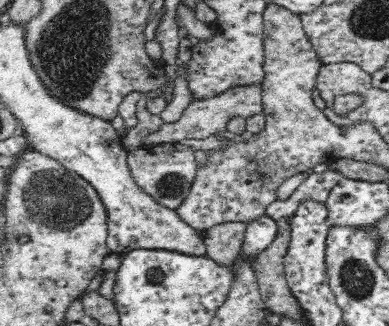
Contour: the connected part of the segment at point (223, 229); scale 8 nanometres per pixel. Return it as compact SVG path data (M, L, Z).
M245 221L224 222L204 231L205 254L219 263L230 263L243 242L247 225Z

